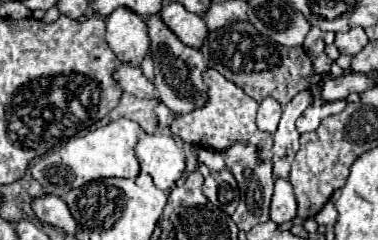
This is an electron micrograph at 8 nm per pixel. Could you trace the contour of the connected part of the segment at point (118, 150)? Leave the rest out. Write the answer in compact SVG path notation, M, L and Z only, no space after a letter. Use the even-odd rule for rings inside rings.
M129 119L111 121L109 125L94 130L85 129L53 148L45 157L37 159L31 169L31 175L35 181L39 181L45 187L49 195L57 195L57 197L63 197L71 189L81 187L83 183L89 183L93 179L137 177L139 161L133 149L139 143L139 135L141 135L139 123Z

